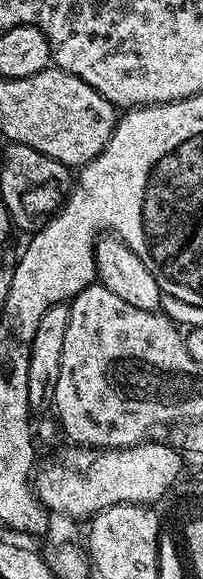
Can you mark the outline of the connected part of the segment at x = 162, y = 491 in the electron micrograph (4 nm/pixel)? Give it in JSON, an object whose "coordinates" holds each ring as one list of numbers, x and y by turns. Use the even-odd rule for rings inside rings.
{"coordinates":[[154,439,142,445,131,445,125,449,86,449,83,447,68,447,61,457,56,457,44,470,34,477,36,496,49,514,61,513,64,517,85,517,91,519,103,509,111,505,146,505,159,502,182,477,185,458,181,450,171,444,158,445]]}

